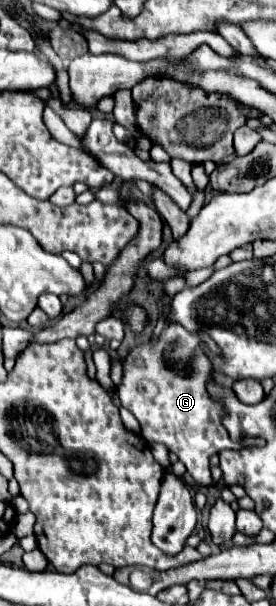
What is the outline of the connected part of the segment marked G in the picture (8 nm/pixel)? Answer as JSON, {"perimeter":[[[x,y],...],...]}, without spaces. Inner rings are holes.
{"perimeter":[[[169,323],[155,345],[147,343],[131,349],[123,361],[123,373],[117,395],[123,407],[137,417],[141,435],[149,443],[165,443],[199,485],[213,487],[215,481],[209,471],[209,457],[221,449],[237,449],[237,443],[229,439],[227,429],[221,425],[221,407],[211,401],[205,389],[213,369],[199,347],[199,339],[181,325]]]}

